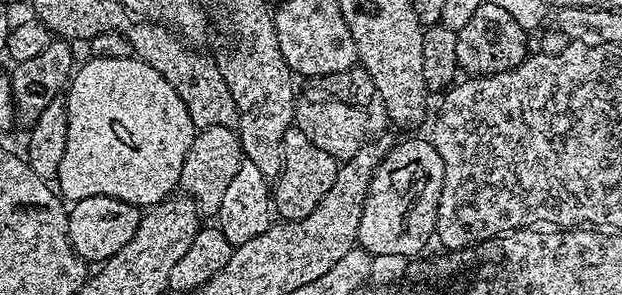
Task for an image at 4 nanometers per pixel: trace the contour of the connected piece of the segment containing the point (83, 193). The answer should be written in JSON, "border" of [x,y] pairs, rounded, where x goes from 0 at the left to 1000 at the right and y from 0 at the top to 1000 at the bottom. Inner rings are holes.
{"border":[[[145,197],[141,210],[119,237],[108,285],[108,471],[90,631],[111,681],[170,661],[222,708],[241,708],[272,675],[291,617],[294,546],[301,546],[314,454],[310,420],[302,414],[301,369],[288,356],[281,302],[243,220],[219,197],[198,207]]]}

